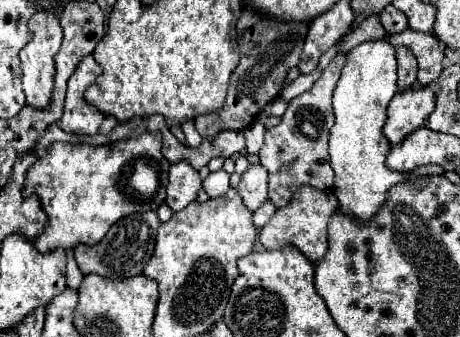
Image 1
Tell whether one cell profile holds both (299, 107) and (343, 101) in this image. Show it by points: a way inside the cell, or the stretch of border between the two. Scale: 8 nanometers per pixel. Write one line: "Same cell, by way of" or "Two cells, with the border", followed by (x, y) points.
Two cells, with the border (329, 158), (329, 135), (335, 122), (332, 104), (333, 91), (340, 79), (342, 68), (346, 65), (347, 53)

